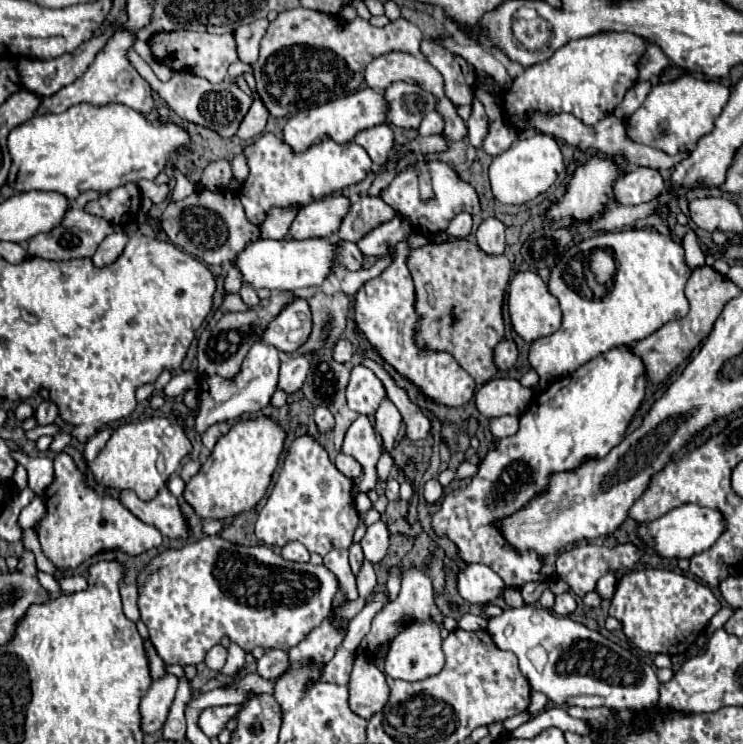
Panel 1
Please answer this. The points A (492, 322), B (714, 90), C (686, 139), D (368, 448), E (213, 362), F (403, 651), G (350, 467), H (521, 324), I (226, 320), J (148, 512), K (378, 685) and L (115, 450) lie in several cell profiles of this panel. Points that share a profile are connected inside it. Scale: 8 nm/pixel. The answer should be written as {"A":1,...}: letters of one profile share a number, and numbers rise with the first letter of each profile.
{"A":1,"B":2,"C":2,"D":3,"E":4,"F":5,"G":6,"H":7,"I":4,"J":8,"K":9,"L":10}

